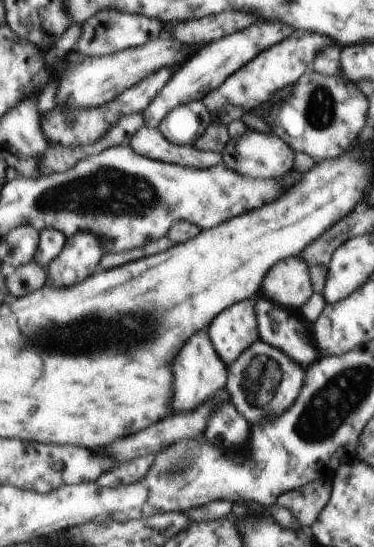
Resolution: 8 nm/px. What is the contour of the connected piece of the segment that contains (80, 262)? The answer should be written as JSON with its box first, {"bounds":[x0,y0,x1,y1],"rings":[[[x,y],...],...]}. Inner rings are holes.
{"bounds":[48,233,108,287],"rings":[[[78,233],[76,237],[69,237],[69,244],[62,251],[62,255],[49,267],[48,286],[66,287],[64,283],[76,283],[84,281],[90,275],[96,273],[96,269],[101,269],[102,259],[108,248],[102,243],[102,238],[94,233]]]}

